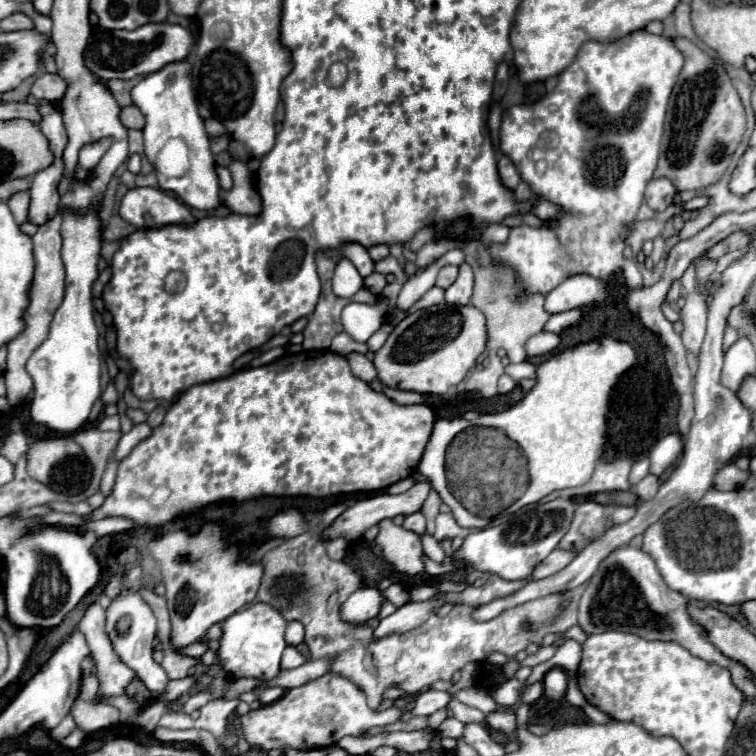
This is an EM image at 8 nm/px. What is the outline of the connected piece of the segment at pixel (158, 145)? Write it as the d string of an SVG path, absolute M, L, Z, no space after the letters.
M182 60L182 62L174 62L174 64L164 66L160 72L148 74L146 78L142 78L134 86L132 102L146 116L144 152L146 152L150 162L156 162L158 152L162 150L162 146L170 138L182 138L188 146L188 152L190 152L190 170L184 176L170 178L170 176L164 176L160 172L156 172L160 188L174 192L190 208L210 212L210 210L216 210L218 206L222 206L220 180L218 180L218 174L216 174L214 156L210 152L210 138L204 130L204 122L202 122L202 118L198 114L198 108L196 108L192 80L190 80L188 72L190 72L190 64L188 64L188 60Z

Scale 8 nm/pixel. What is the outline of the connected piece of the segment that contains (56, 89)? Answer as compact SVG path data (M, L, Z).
M40 74L32 88L30 88L30 94L36 98L36 100L48 100L48 102L58 102L62 96L64 96L64 90L66 90L66 84L64 80L58 76L58 74Z

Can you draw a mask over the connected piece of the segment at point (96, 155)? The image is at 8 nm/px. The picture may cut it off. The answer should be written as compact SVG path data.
M100 140L100 142L88 144L88 146L82 148L80 162L78 162L78 168L76 168L76 174L74 174L78 180L84 180L88 176L90 168L96 166L98 160L100 160L100 156L108 150L108 144L110 144L110 140Z

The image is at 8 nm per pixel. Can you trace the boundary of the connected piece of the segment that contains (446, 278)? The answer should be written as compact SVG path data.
M444 266L444 268L440 268L438 278L436 278L436 286L440 286L440 288L446 290L448 286L454 284L456 276L458 276L458 266Z

